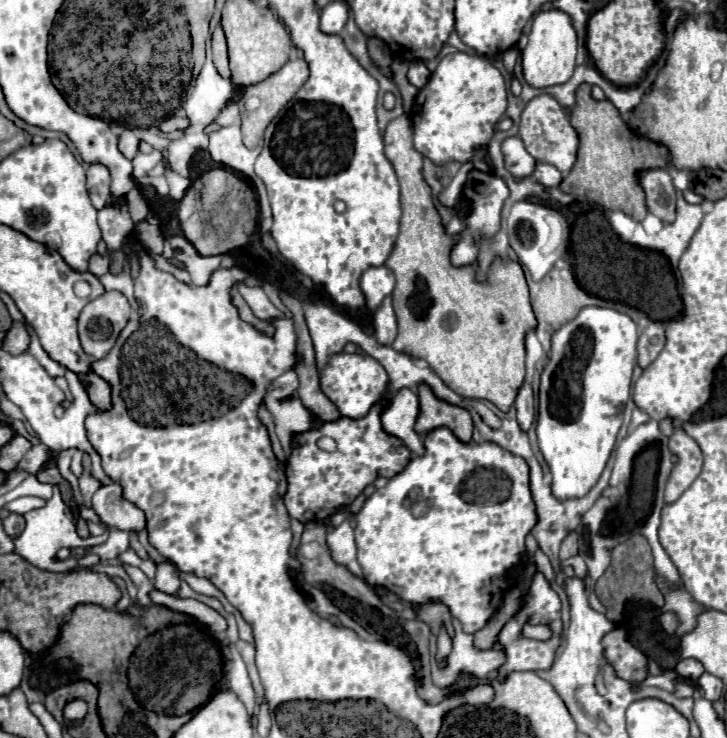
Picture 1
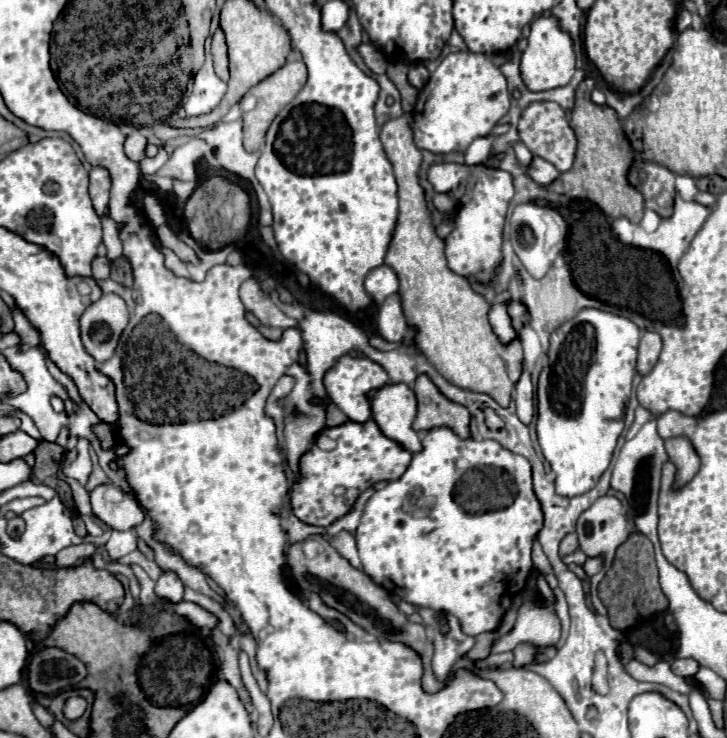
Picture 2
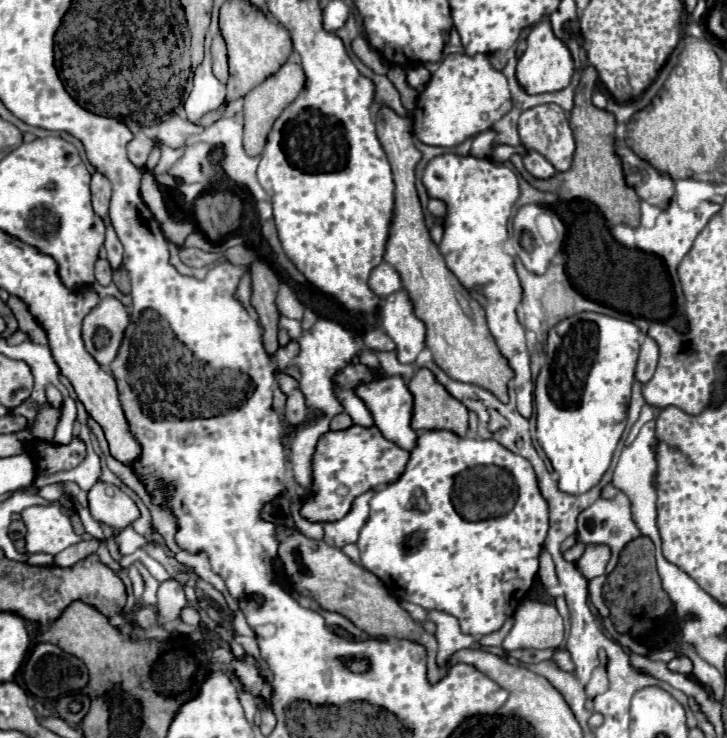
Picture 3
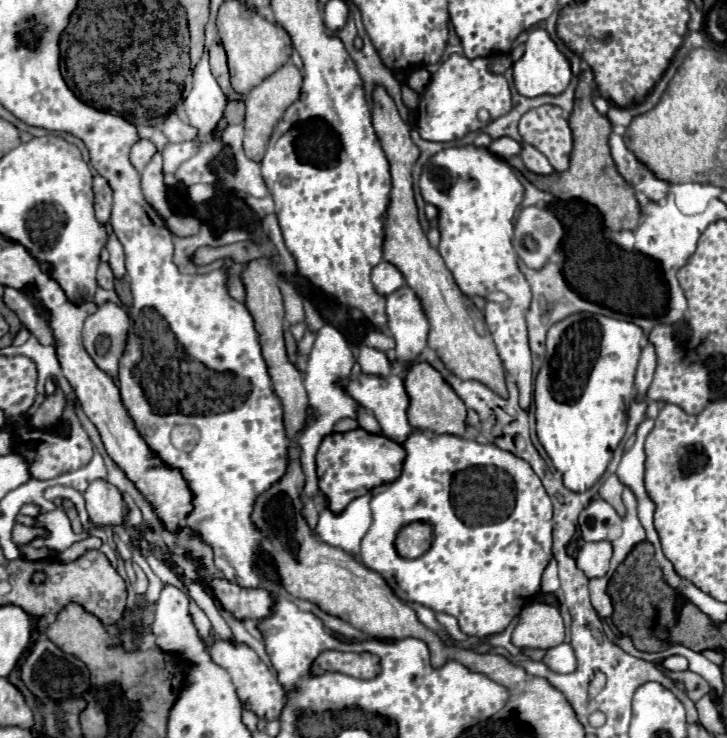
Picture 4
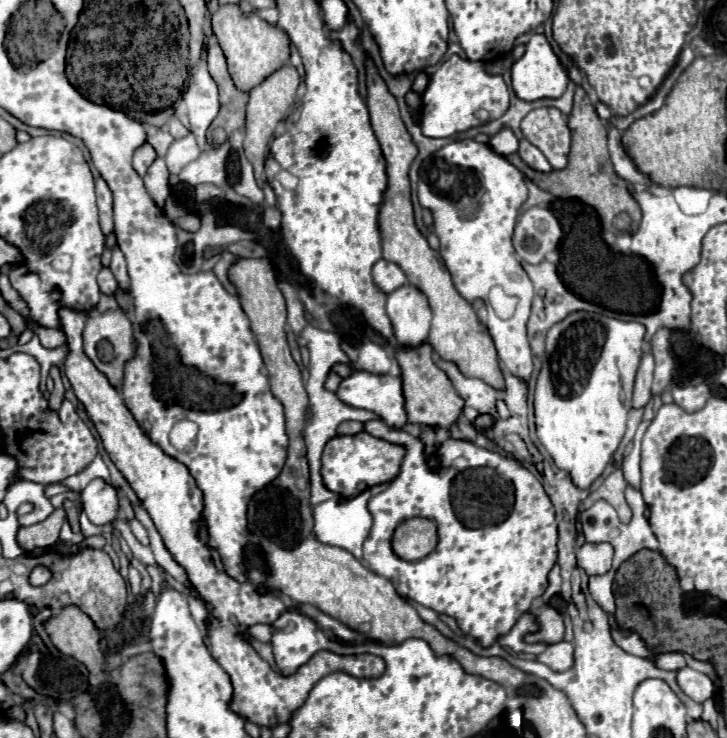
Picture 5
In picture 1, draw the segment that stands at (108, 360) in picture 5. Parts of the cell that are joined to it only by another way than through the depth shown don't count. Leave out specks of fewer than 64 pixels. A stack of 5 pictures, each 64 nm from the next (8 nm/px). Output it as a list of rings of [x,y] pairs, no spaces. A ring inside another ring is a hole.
[[[104,292],[100,298],[88,302],[84,306],[84,310],[80,312],[80,318],[78,318],[78,338],[80,338],[80,344],[84,348],[84,352],[92,358],[104,358],[112,344],[116,342],[116,336],[122,332],[122,328],[126,326],[128,322],[128,314],[130,314],[130,304],[126,300],[124,294],[120,292]]]

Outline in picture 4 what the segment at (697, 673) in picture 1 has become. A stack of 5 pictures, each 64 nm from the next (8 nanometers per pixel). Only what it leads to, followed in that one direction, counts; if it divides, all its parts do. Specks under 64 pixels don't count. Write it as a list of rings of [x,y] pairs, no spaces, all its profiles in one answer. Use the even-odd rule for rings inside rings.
[[[670,656],[662,662],[662,668],[668,672],[682,672],[682,670],[688,670],[688,660],[682,656]]]

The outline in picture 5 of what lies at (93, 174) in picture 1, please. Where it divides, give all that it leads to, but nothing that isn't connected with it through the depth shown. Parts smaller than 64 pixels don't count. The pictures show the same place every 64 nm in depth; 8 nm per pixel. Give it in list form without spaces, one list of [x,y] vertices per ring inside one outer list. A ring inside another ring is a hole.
[[[102,178],[96,180],[96,198],[98,198],[96,204],[98,204],[98,212],[100,212],[100,228],[104,234],[110,234],[114,230],[114,224],[112,224],[112,192]]]

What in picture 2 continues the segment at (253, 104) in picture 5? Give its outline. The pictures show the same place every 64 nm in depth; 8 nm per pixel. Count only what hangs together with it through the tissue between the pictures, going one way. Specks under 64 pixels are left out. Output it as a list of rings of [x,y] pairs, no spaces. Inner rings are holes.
[[[288,62],[280,70],[276,70],[272,76],[268,76],[266,80],[262,80],[260,84],[256,84],[254,88],[248,90],[248,96],[256,98],[256,106],[242,114],[242,120],[244,120],[244,124],[242,124],[244,126],[244,148],[248,152],[256,152],[264,144],[264,132],[268,130],[268,124],[272,124],[276,114],[286,104],[290,104],[294,100],[296,92],[306,84],[306,78],[308,78],[308,72],[306,72],[304,62]]]

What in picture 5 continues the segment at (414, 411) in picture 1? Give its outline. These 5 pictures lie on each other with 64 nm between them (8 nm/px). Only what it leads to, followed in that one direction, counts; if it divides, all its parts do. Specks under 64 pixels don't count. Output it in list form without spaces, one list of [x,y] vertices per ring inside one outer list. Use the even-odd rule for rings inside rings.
[[[338,364],[334,368],[344,380],[338,388],[338,396],[342,402],[354,406],[354,408],[364,408],[374,412],[388,428],[392,430],[402,430],[406,426],[406,410],[404,410],[404,394],[402,394],[402,380],[398,376],[390,374],[370,374],[364,370],[352,370],[344,368],[344,364]]]

